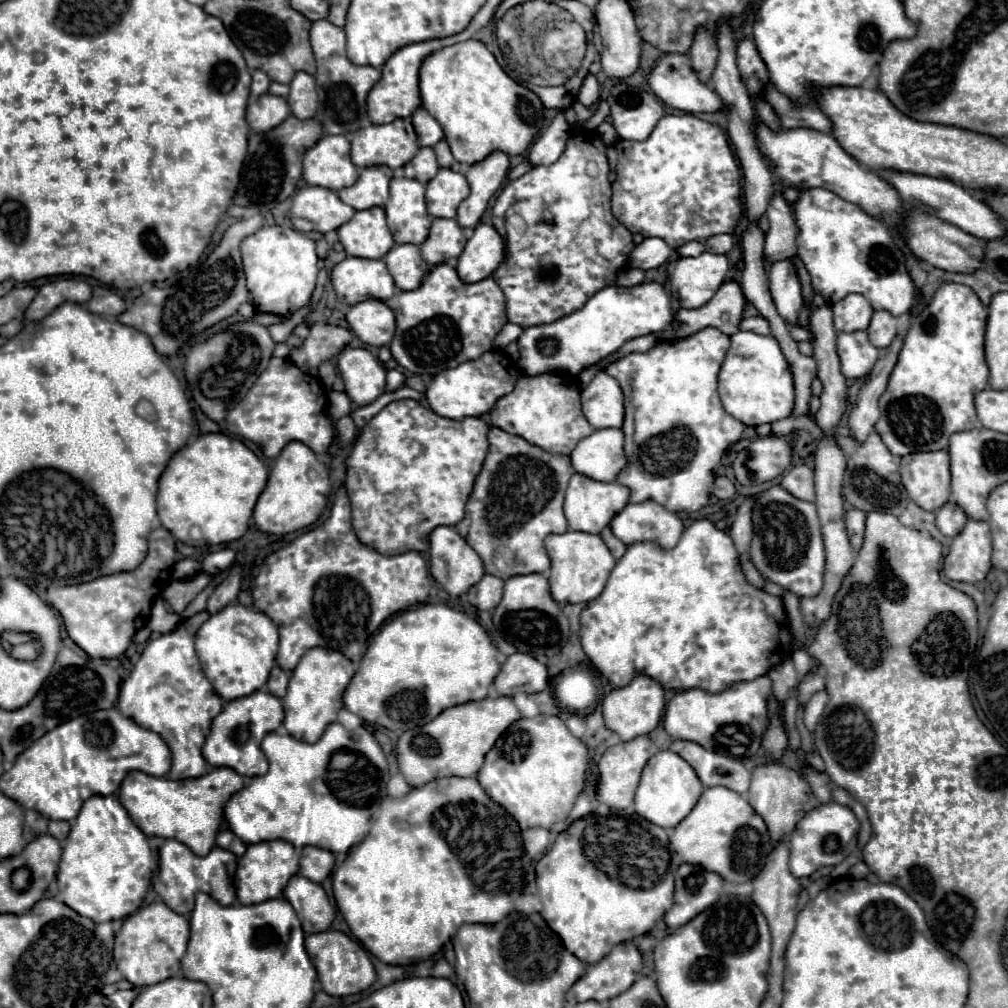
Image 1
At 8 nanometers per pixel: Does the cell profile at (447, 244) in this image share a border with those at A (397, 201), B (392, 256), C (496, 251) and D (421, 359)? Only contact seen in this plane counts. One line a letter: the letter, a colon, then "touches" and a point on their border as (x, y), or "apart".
A: touches (427, 231)
B: touches (422, 257)
C: touches (463, 247)
D: touches (440, 263)

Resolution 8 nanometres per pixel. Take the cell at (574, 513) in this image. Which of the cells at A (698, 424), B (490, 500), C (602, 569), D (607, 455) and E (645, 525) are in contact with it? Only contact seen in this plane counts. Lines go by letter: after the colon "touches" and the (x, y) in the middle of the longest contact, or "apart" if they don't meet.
A: touches (626, 487)
B: touches (564, 498)
C: touches (584, 531)
D: touches (594, 479)
E: touches (617, 512)

